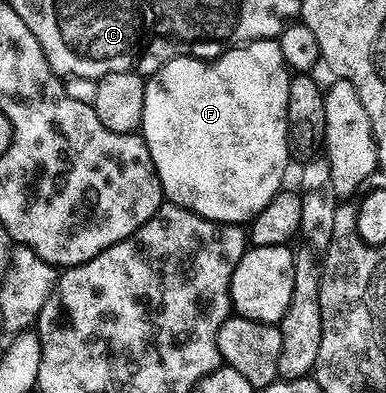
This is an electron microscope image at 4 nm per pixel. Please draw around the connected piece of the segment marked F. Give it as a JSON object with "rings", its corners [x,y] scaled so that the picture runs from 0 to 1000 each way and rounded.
{"rings":[[[674,99],[658,109],[632,109],[624,120],[598,120],[557,150],[492,150],[477,140],[461,150],[433,155],[415,176],[376,201],[370,242],[370,298],[360,341],[376,356],[391,389],[391,410],[407,433],[425,504],[440,517],[482,527],[531,557],[552,557],[562,567],[642,570],[679,537],[702,509],[731,483],[738,433],[749,425],[754,387],[749,379],[749,310],[744,308],[744,237],[754,183],[733,155],[733,125],[718,99]]]}

